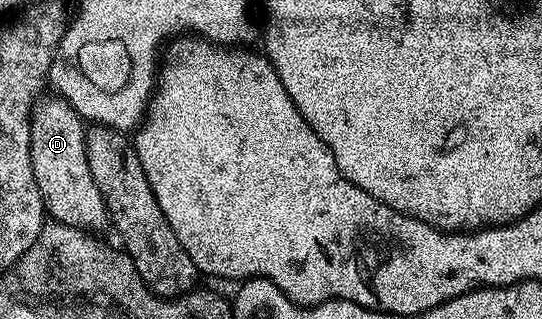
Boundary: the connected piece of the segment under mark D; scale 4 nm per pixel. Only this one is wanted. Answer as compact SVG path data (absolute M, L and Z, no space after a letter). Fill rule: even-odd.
M60 96L42 97L33 107L29 120L29 151L31 168L35 172L35 184L39 184L45 213L54 222L74 226L76 230L101 232L110 225L95 179L91 177L91 164L87 164L85 151L86 123Z

